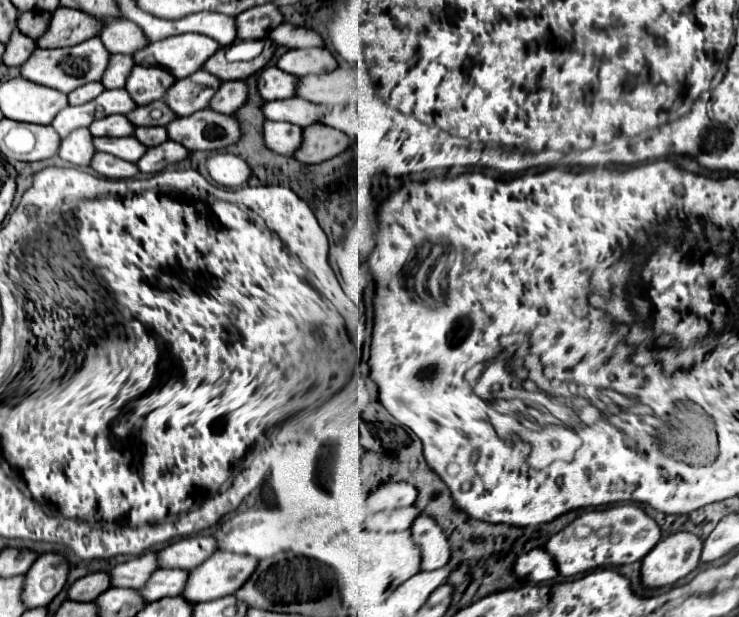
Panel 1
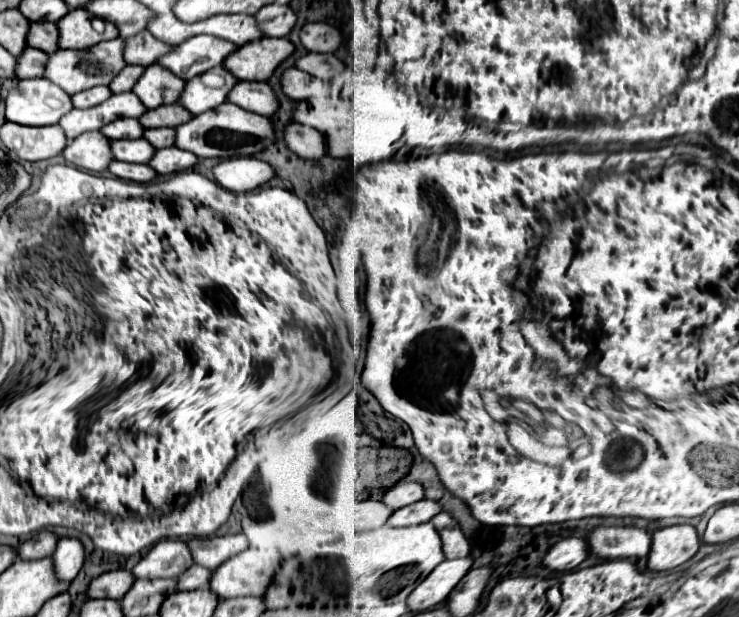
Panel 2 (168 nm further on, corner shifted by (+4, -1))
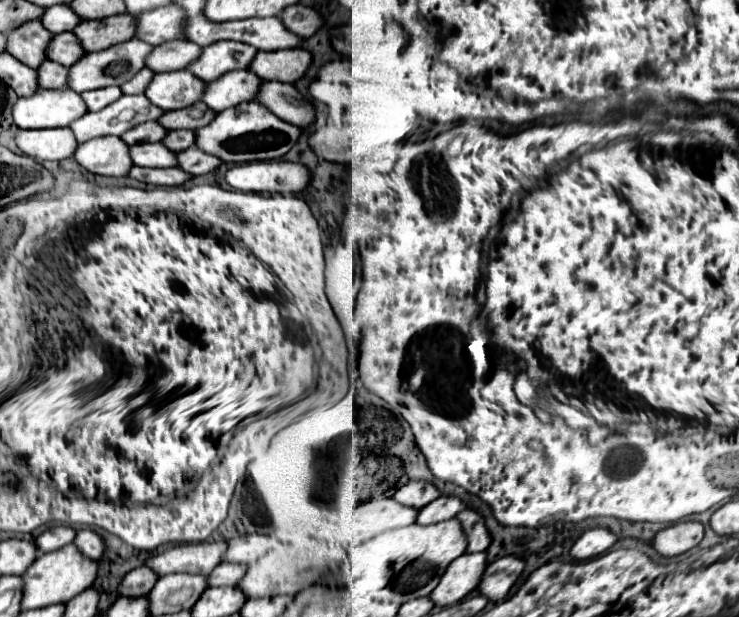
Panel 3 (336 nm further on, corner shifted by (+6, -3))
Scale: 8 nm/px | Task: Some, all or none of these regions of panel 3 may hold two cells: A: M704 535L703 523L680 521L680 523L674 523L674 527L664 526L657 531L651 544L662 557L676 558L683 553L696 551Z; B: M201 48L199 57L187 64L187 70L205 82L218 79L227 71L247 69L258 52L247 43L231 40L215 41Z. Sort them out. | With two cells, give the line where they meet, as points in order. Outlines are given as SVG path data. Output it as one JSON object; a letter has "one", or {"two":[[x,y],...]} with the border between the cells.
{"A":"one","B":"one"}

